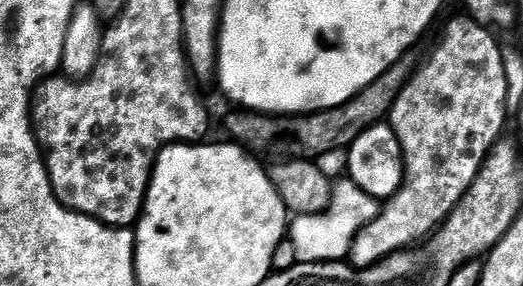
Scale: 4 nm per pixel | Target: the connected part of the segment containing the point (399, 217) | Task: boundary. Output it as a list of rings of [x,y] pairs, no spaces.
[[[468,17],[453,19],[445,27],[441,44],[425,64],[416,68],[415,74],[399,93],[389,111],[387,122],[393,128],[401,146],[403,178],[401,185],[389,199],[384,200],[377,218],[365,224],[353,240],[353,250],[347,259],[360,269],[424,240],[440,224],[454,203],[465,194],[466,188],[477,175],[478,156],[473,156],[473,146],[481,143],[501,122],[507,119],[504,97],[507,84],[502,65],[502,48],[492,39],[490,32]]]

